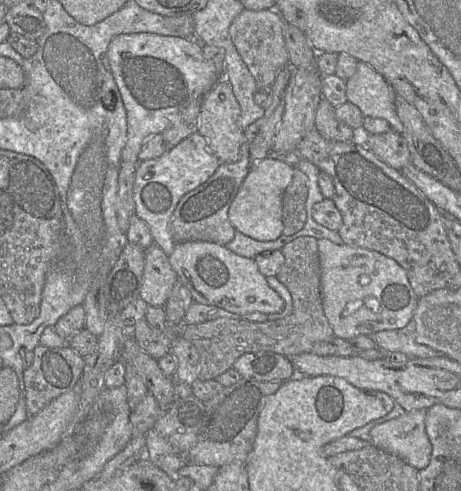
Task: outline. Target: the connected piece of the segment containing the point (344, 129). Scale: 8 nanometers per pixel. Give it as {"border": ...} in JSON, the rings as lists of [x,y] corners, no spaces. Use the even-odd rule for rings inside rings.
{"border":[[[323,98],[316,110],[315,130],[332,141],[354,142],[358,138],[358,132],[339,120],[335,115],[335,107]]]}

